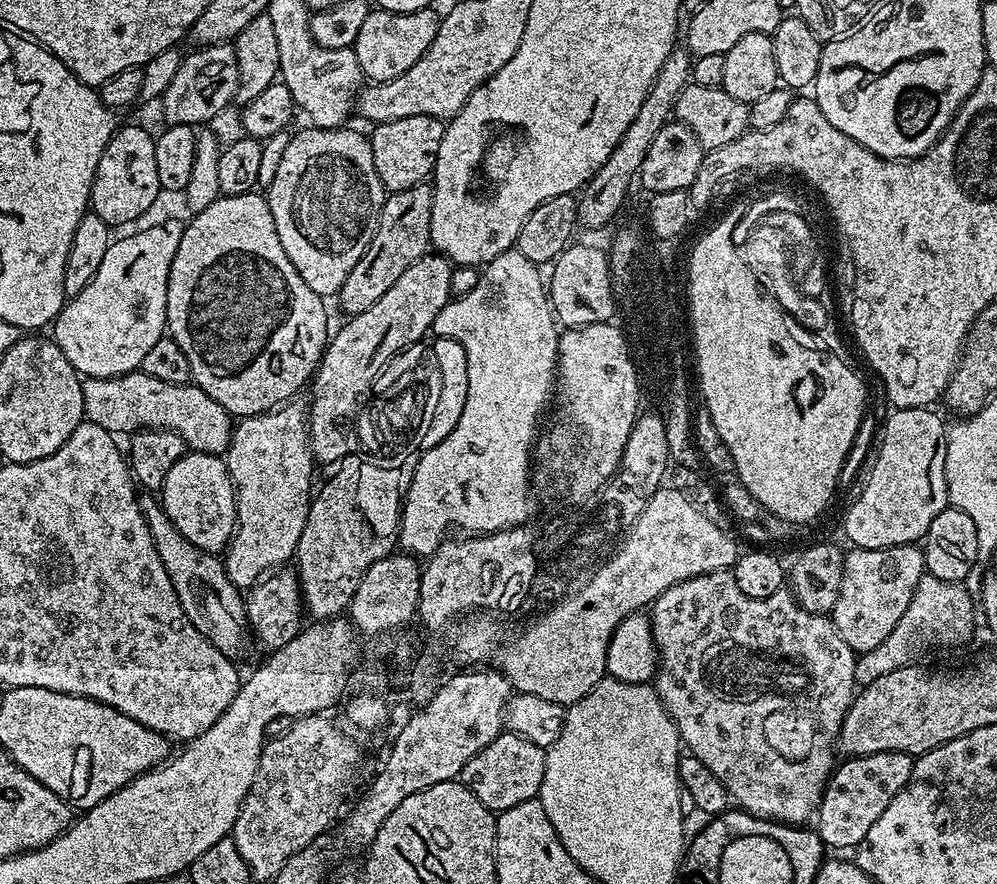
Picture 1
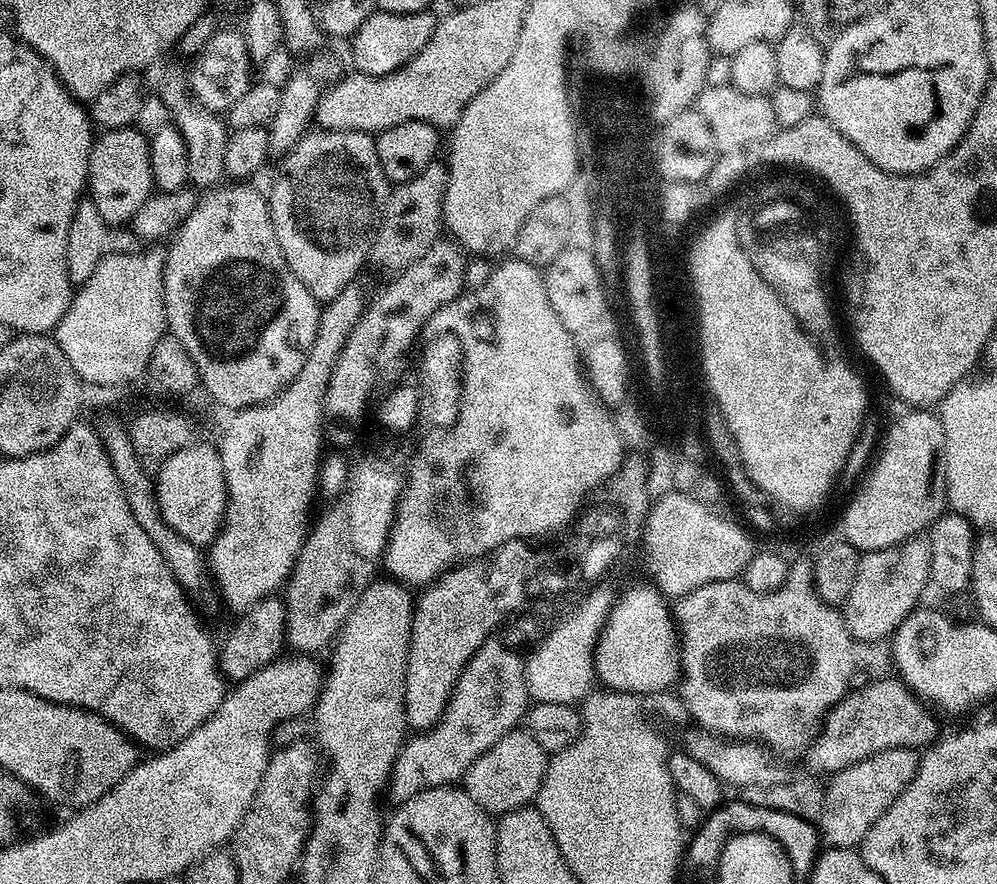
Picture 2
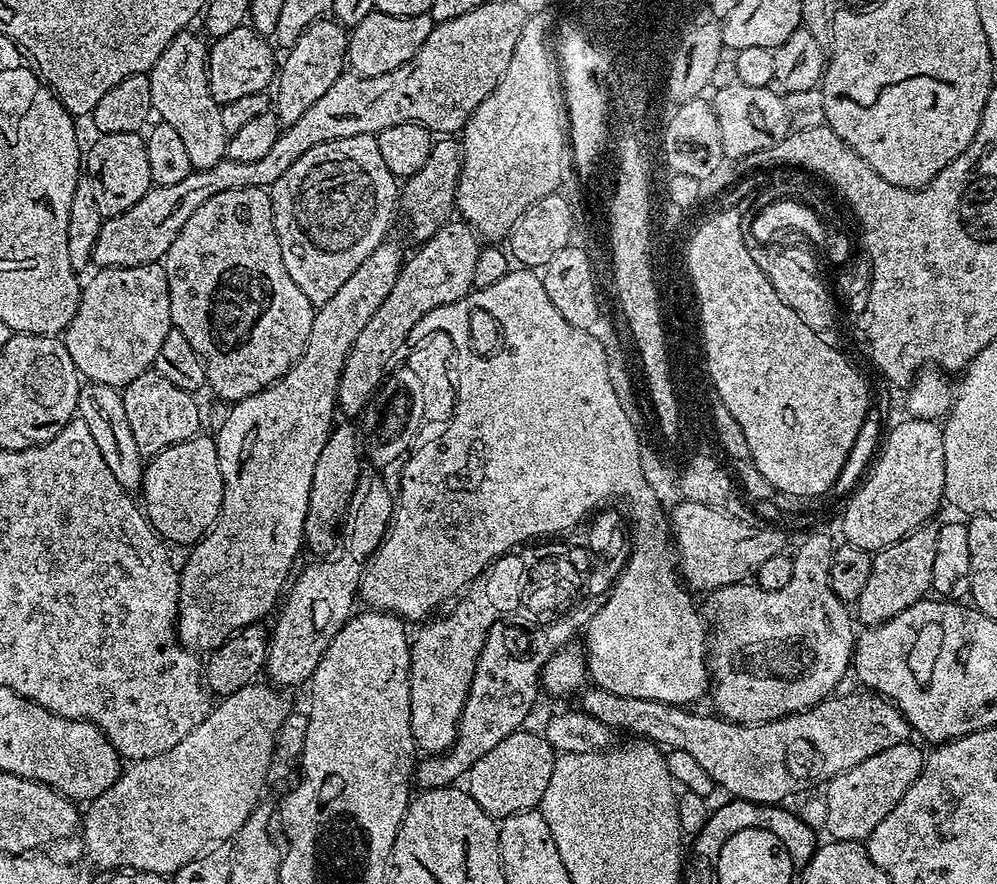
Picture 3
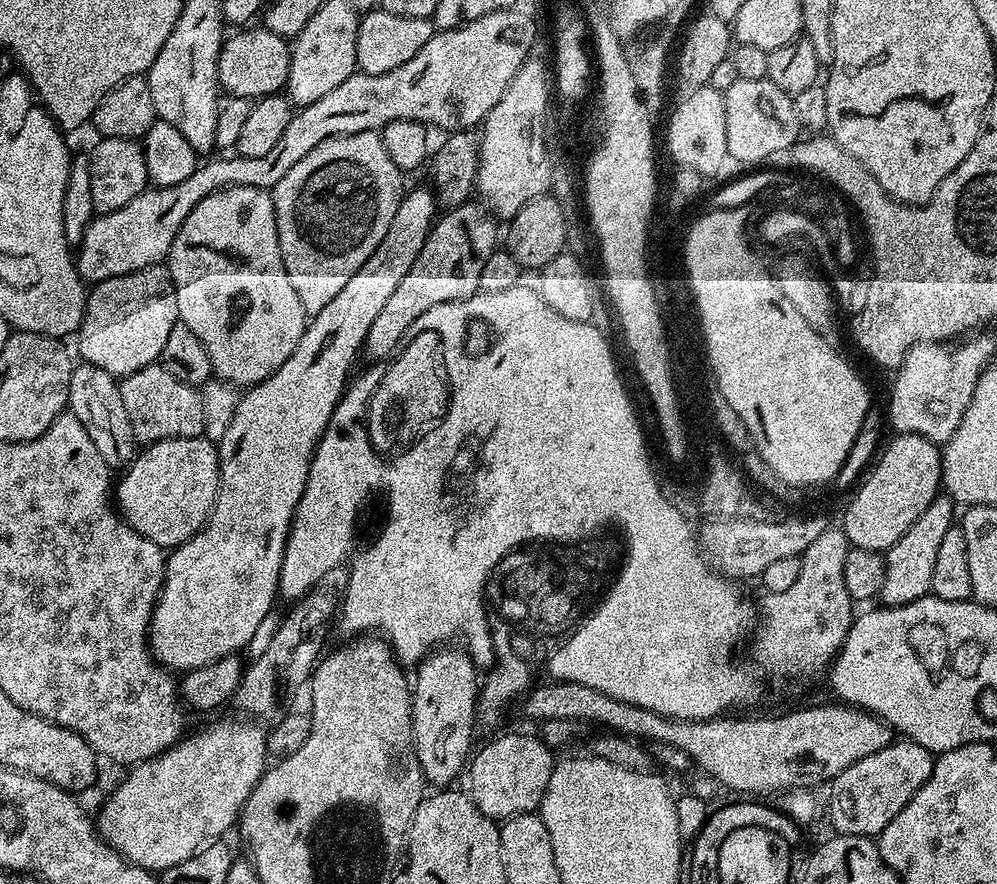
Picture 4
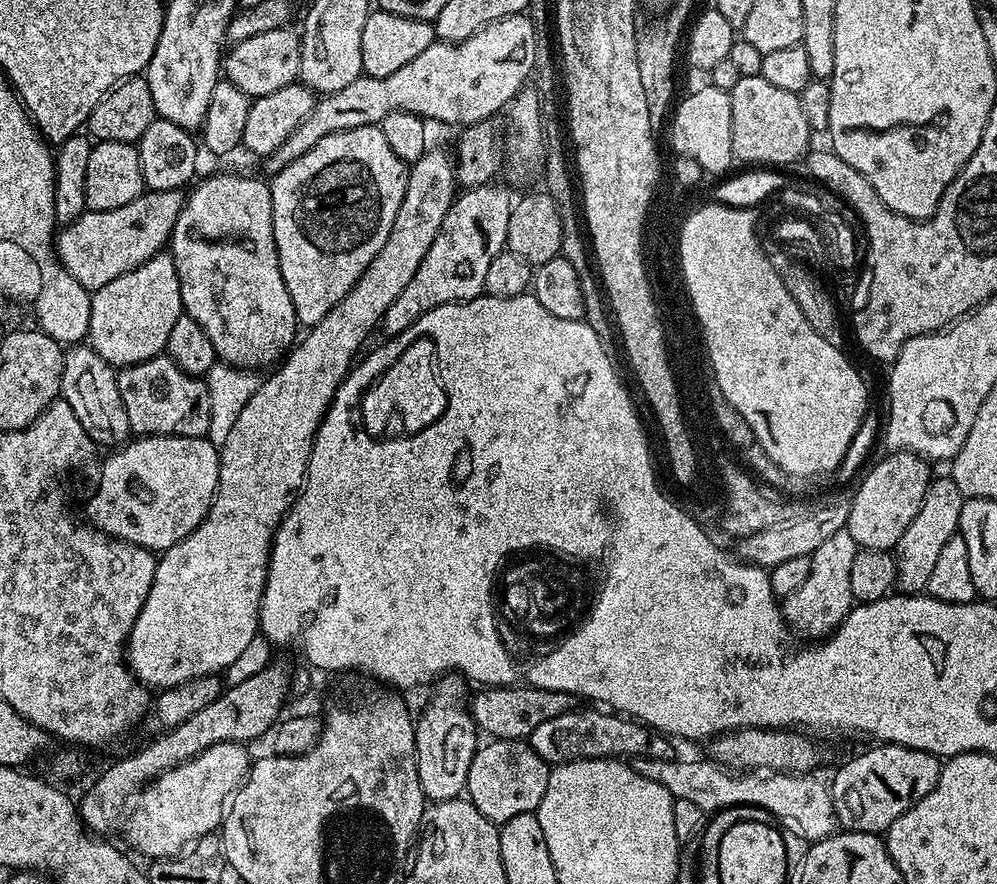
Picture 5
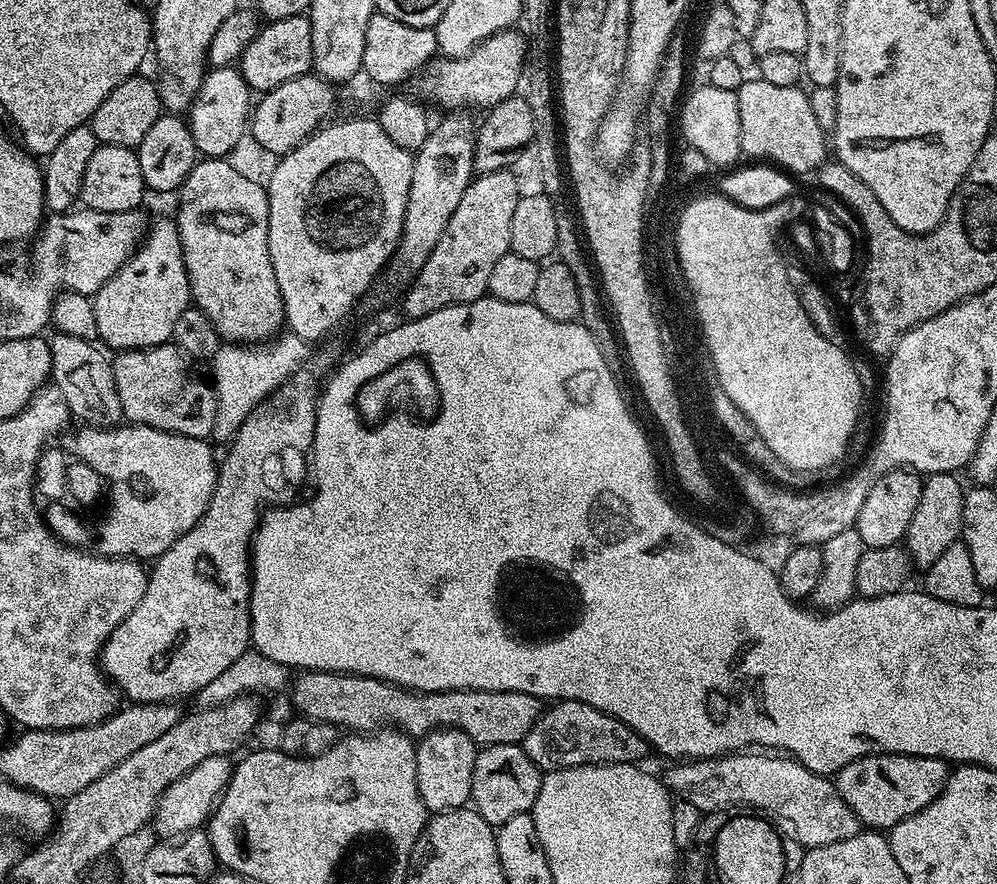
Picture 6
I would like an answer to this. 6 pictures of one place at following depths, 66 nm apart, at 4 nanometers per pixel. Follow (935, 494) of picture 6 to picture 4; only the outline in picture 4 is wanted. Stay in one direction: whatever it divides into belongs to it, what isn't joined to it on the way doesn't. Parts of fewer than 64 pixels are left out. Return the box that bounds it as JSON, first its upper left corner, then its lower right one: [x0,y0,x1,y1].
[879,494,954,605]

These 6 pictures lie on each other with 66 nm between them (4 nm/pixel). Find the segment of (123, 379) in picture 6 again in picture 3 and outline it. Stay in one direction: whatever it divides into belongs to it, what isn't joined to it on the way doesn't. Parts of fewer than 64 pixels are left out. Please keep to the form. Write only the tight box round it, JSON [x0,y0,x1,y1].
[122,370,201,456]

